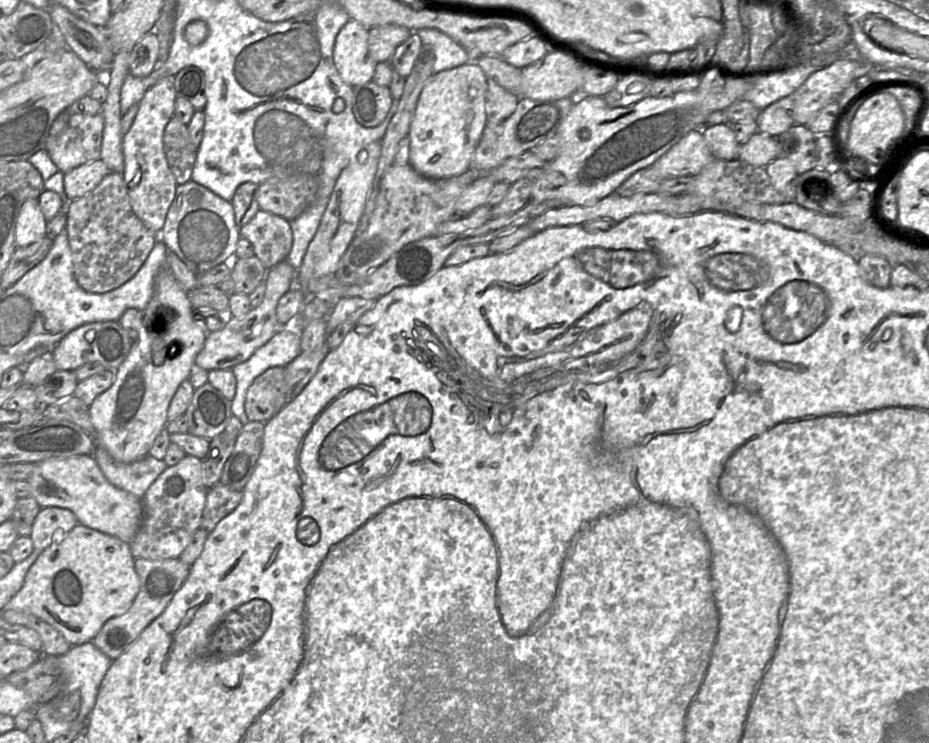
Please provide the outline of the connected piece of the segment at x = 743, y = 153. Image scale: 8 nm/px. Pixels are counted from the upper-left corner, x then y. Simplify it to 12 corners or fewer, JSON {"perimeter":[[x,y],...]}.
{"perimeter":[[757,132],[740,144],[738,160],[766,167],[781,155],[776,137]]}

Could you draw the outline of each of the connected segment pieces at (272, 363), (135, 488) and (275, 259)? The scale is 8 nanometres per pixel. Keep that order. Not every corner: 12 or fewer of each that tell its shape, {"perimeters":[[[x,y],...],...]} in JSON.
{"perimeters":[[[297,327],[276,333],[231,368],[236,394],[231,411],[250,422],[245,397],[254,379],[286,367],[301,353]],[[102,447],[93,457],[113,485],[141,499],[168,467],[149,454],[119,462]],[[263,210],[240,228],[267,269],[292,248],[289,221]]]}

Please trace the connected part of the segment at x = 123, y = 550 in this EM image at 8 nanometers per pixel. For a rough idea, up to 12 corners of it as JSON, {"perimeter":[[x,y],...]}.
{"perimeter":[[78,524],[4,610],[72,646],[132,606],[130,543]]}

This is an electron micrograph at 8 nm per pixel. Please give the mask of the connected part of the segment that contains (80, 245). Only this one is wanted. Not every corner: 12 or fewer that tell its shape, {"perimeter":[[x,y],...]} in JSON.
{"perimeter":[[110,172],[66,204],[78,285],[130,280],[159,234]]}

